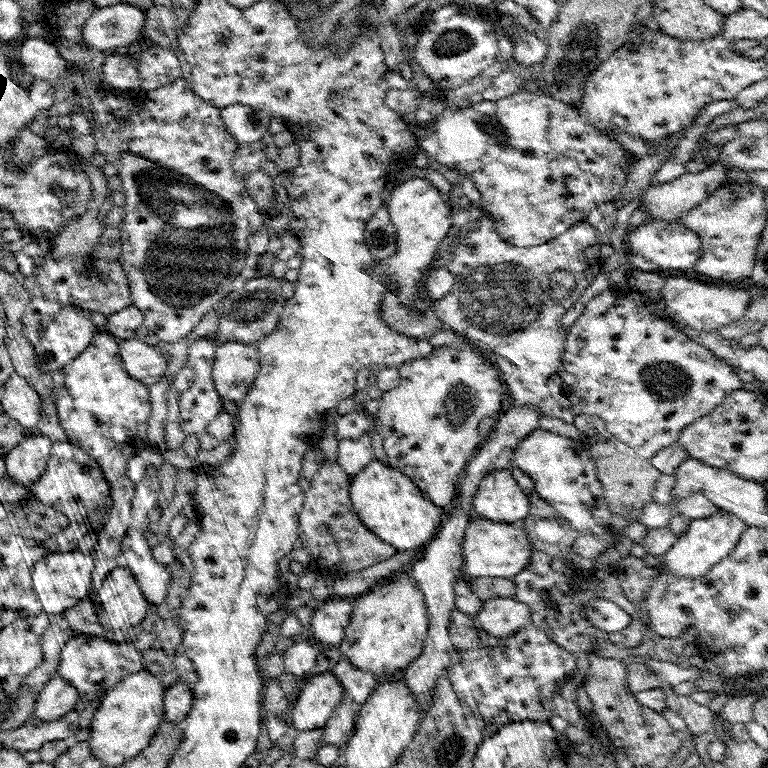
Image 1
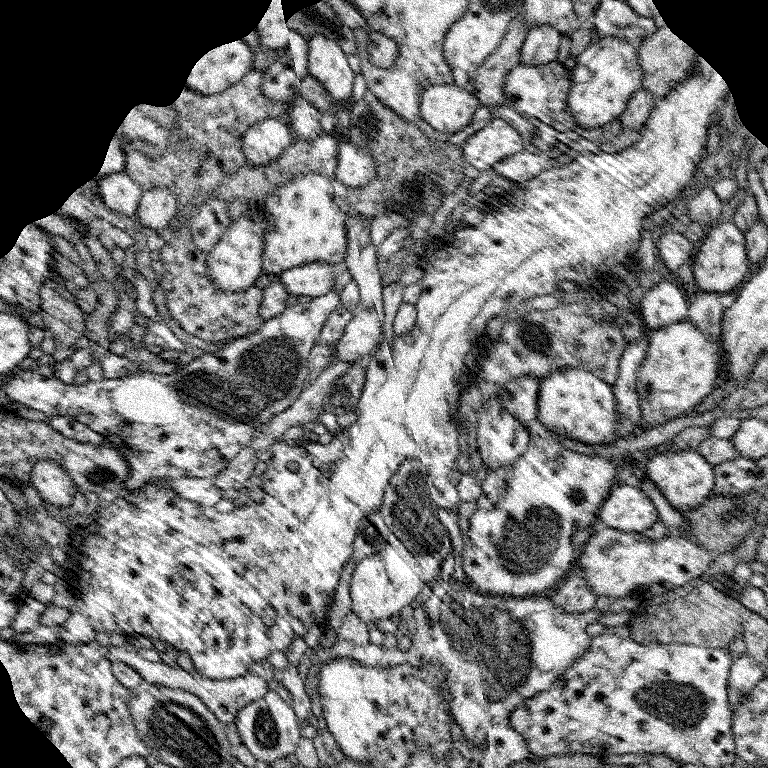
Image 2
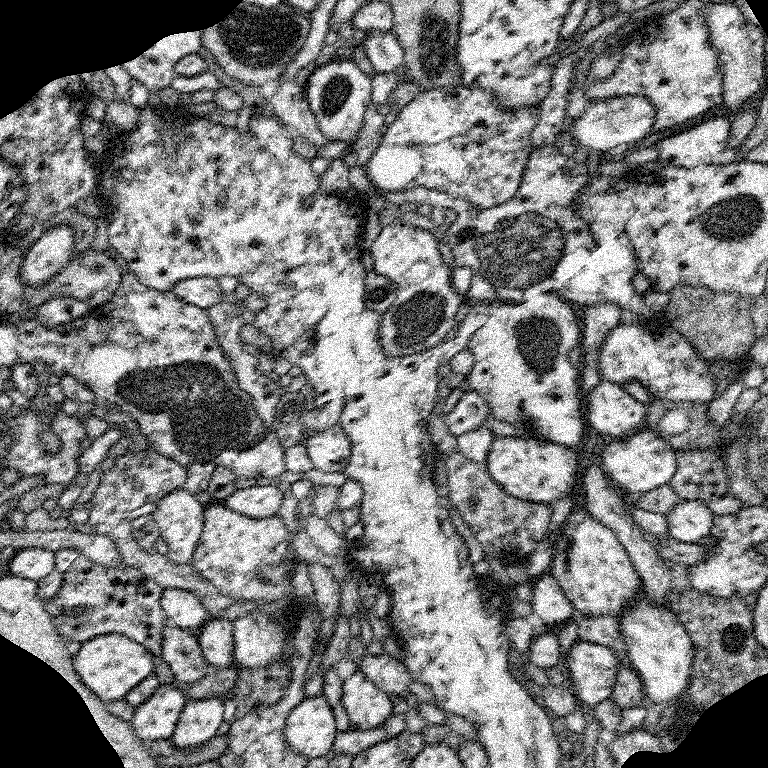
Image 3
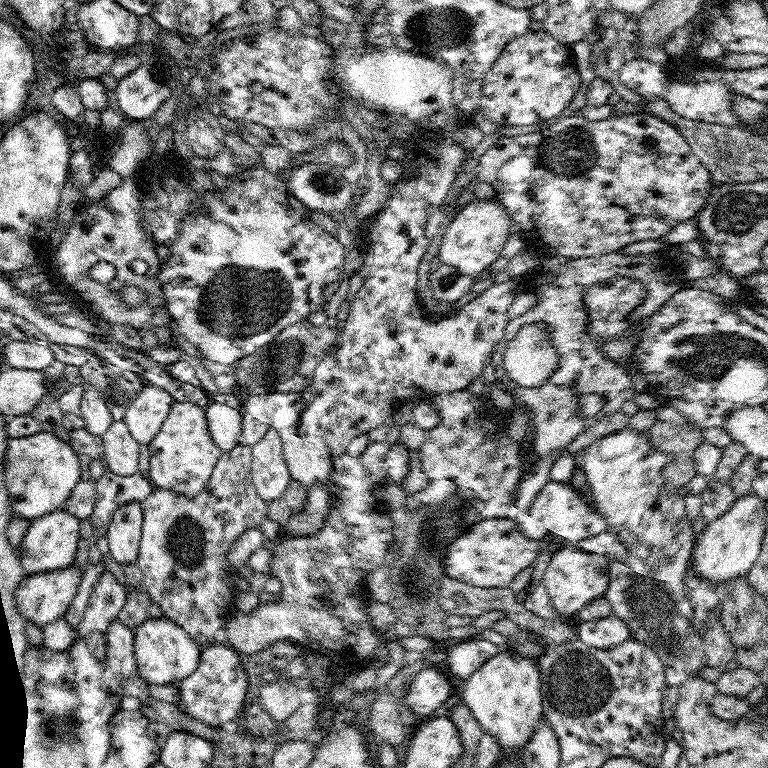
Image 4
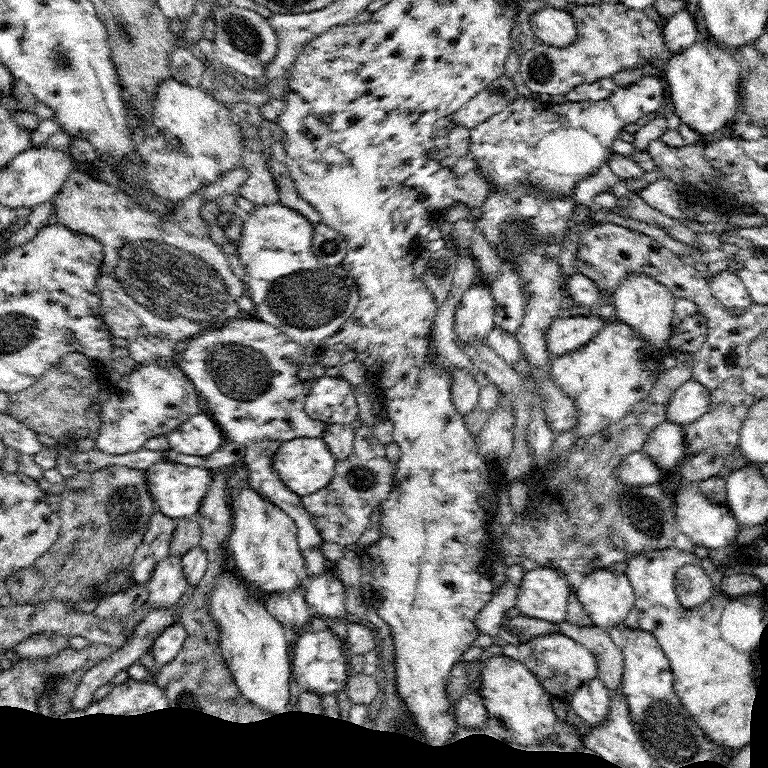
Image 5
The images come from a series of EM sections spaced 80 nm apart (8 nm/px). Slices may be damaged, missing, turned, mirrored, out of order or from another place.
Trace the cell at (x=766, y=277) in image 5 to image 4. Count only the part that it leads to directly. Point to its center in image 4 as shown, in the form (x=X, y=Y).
(x=22, y=356)

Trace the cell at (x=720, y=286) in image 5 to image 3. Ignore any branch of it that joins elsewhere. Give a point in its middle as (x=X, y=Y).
(x=98, y=548)

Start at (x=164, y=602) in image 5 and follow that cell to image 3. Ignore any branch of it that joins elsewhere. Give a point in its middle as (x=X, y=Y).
(x=690, y=522)

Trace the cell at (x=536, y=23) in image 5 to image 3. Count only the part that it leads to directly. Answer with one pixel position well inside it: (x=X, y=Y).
(x=52, y=252)

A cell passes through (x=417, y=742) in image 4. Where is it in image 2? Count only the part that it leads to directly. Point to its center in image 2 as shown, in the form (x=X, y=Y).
(x=722, y=265)

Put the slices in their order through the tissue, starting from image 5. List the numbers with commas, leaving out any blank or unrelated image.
5, 2, 3, 1, 4

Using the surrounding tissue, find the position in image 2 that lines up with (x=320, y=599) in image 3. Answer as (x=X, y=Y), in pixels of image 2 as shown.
(x=412, y=213)

